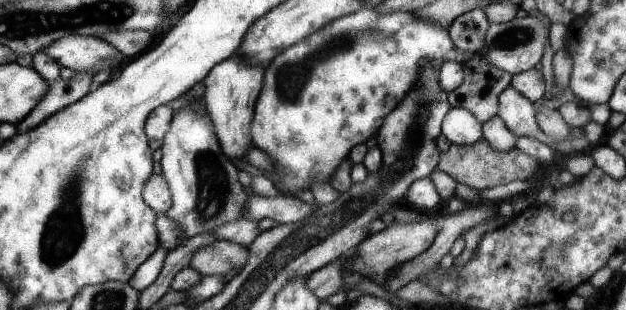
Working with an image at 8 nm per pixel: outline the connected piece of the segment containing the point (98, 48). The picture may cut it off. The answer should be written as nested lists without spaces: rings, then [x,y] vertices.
[[[70,35],[55,41],[42,52],[74,72],[94,74],[118,67],[126,54],[100,36]]]

